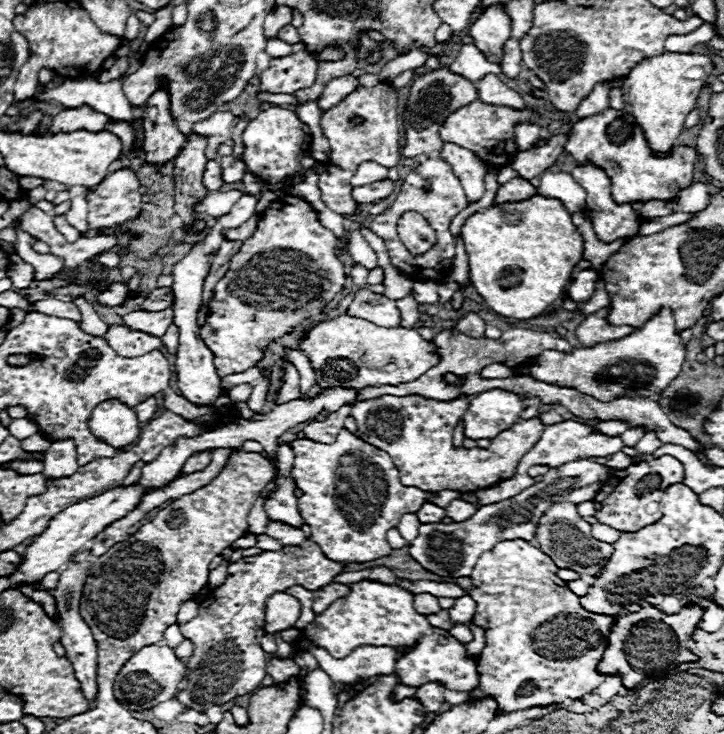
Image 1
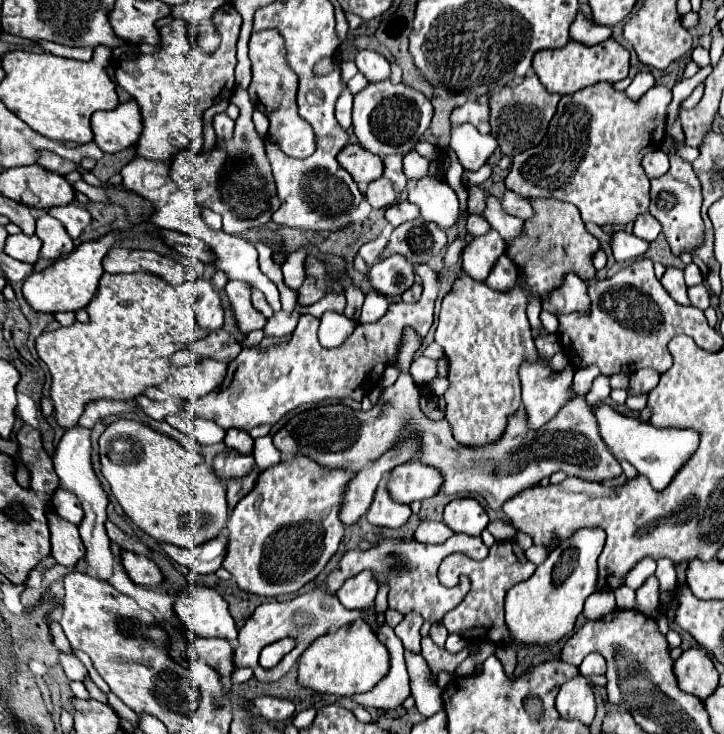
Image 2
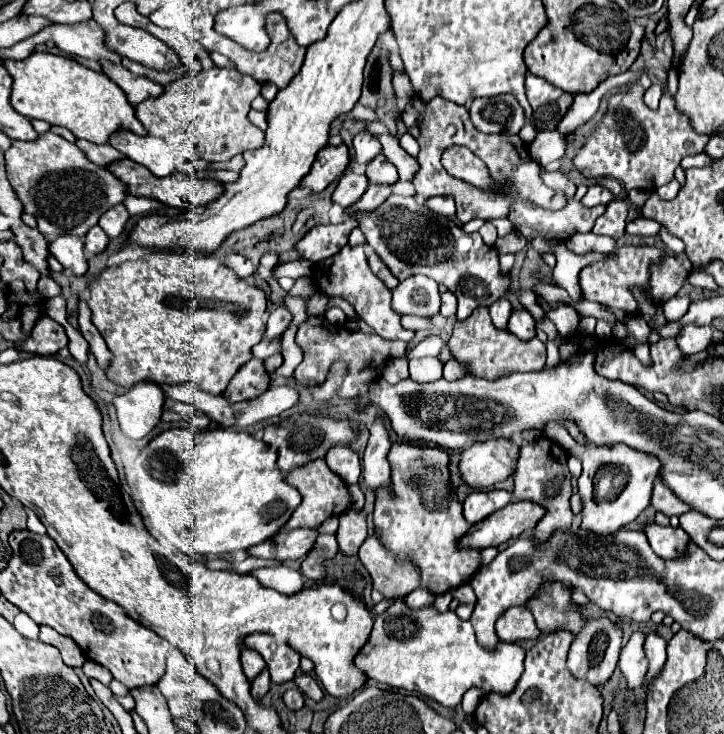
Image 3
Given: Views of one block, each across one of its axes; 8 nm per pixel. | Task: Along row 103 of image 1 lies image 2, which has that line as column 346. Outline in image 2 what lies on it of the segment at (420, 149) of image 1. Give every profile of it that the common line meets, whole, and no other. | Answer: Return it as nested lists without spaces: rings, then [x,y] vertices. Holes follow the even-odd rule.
[[[404,328],[400,348],[392,362],[392,366],[400,370],[400,376],[390,388],[382,390],[378,404],[370,412],[354,412],[352,408],[342,404],[318,406],[300,412],[274,434],[274,446],[282,452],[282,456],[302,454],[318,462],[322,468],[328,468],[328,472],[360,472],[388,450],[398,448],[406,438],[414,438],[420,444],[420,454],[416,456],[416,460],[442,472],[442,494],[480,494],[494,512],[500,512],[504,502],[508,502],[526,488],[538,486],[542,478],[550,478],[558,470],[566,472],[566,476],[596,482],[610,480],[622,474],[618,460],[612,456],[612,452],[606,448],[598,434],[596,416],[592,414],[586,404],[586,398],[582,396],[564,404],[558,414],[538,430],[532,430],[528,426],[526,412],[518,410],[516,414],[508,416],[506,430],[498,440],[484,446],[462,446],[452,436],[448,420],[430,420],[420,410],[420,392],[410,376],[410,364],[420,346],[422,336],[416,336],[416,330],[412,328]]]

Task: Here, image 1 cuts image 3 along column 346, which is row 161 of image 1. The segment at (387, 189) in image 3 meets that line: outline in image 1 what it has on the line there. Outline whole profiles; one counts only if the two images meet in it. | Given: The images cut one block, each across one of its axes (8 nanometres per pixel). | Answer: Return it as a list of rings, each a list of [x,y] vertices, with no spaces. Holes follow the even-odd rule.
[[[208,160],[206,162],[206,170],[204,170],[204,186],[210,192],[216,192],[222,186],[222,176],[220,176],[220,164],[216,160]]]

